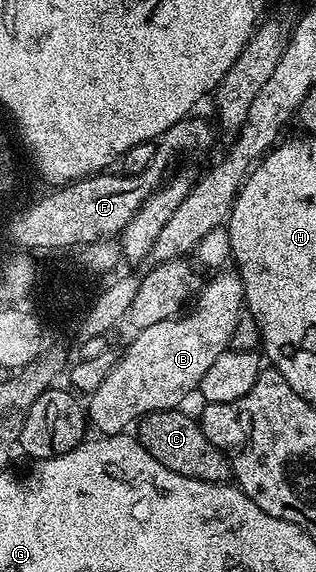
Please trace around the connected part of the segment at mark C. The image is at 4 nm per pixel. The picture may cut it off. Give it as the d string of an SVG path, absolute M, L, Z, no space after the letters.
M185 410L153 411L143 415L136 424L136 438L140 445L164 469L172 469L172 473L180 473L180 477L188 477L205 483L225 483L231 478L230 462L208 437L204 437L204 429L197 418L185 415Z

